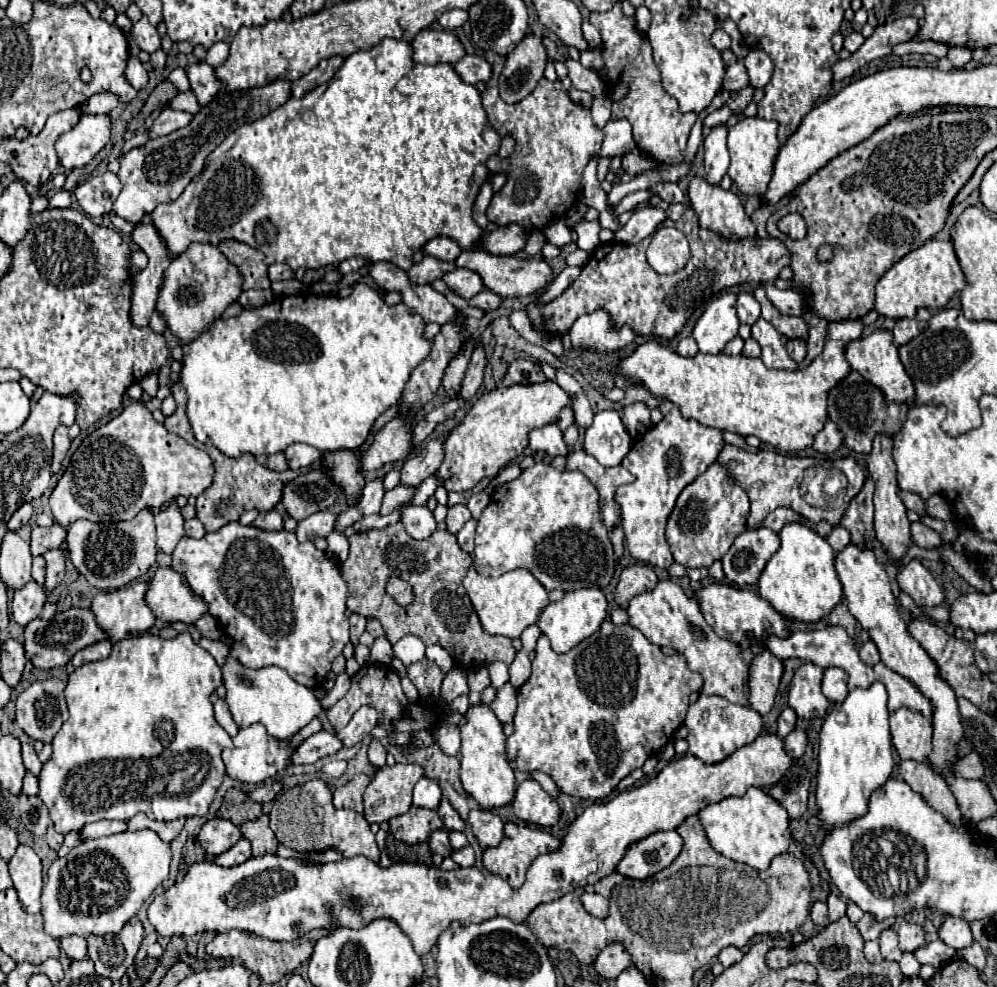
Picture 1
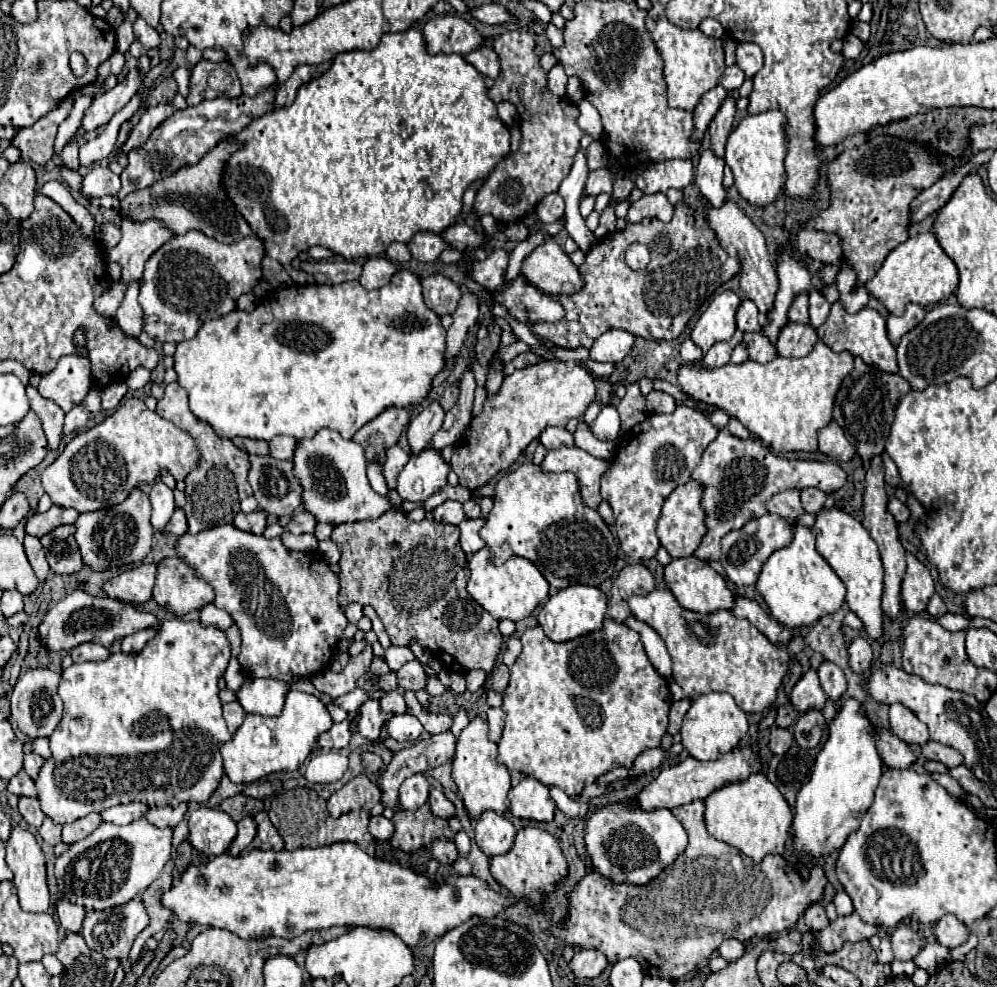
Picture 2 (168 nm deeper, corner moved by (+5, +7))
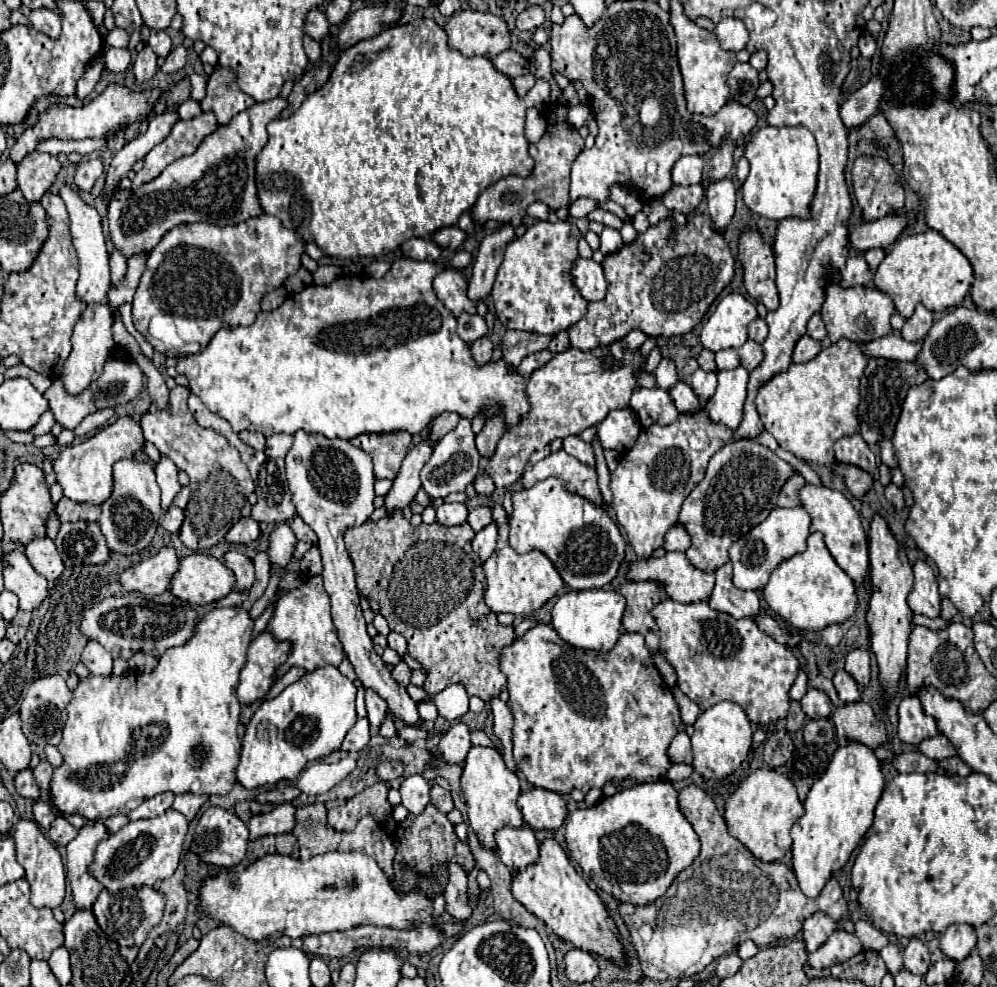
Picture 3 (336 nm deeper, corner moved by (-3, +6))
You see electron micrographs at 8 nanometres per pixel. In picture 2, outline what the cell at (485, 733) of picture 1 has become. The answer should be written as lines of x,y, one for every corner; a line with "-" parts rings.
481,717
471,719
457,739
457,751
453,757
453,781
463,795
463,805
471,819
479,819
483,811
495,811
497,815
503,815
509,807
509,771
503,763
499,763
497,745
487,739
487,731
487,723

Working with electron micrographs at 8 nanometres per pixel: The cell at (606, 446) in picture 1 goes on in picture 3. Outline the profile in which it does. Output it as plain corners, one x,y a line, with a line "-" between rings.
631,408
611,410
607,418
597,426
597,436
603,448
629,450
641,432
637,414

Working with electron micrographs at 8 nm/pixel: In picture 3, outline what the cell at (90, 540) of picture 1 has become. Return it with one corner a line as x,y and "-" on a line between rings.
121,460
115,464
113,472
117,484
113,496
105,500
105,504
101,506
101,516
97,524
111,552
139,554
153,542
157,520
161,516
161,498
159,498
159,486
155,482
155,472
149,464
141,460

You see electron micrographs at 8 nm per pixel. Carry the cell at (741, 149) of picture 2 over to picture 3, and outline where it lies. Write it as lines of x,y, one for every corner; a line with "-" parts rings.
765,126
751,134
745,144
745,158
749,160
749,176
743,182
743,202
751,212
765,218
783,220
789,216
807,218
809,204
815,194
819,154
815,136
805,126

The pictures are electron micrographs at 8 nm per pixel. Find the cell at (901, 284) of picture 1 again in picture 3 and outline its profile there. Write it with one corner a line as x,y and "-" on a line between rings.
927,230
915,236
899,238
887,252
875,272
875,288
885,292
903,318
913,314
915,304
923,304
931,312
941,312
963,302
973,282
969,260
939,232

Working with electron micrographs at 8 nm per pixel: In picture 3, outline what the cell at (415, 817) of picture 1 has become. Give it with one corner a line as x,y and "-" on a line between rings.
429,804
423,810
423,814
419,814
419,816
409,814
403,822
399,822
397,830
393,834
393,844
397,850
395,860
411,866
419,874
429,874
435,864
445,864
445,862
459,862
467,870
471,870
475,866
475,858
469,850
469,844
457,838
453,824
433,804

